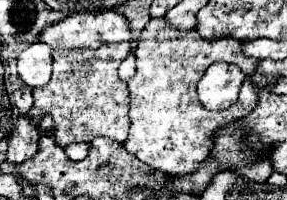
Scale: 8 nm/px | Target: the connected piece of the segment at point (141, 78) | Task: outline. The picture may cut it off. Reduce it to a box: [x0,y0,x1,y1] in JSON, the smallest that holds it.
[123,19,259,173]

